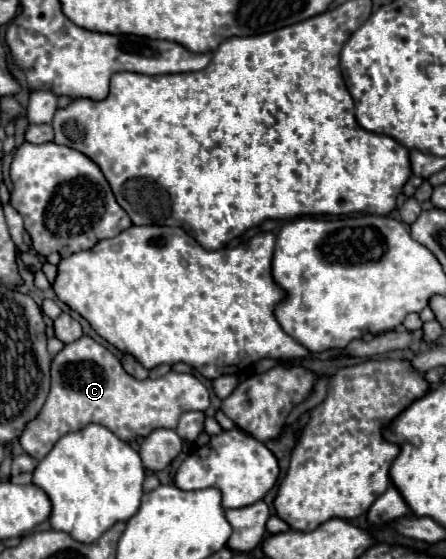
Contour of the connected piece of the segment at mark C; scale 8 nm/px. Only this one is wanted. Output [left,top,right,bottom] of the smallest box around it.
[20,336,210,460]

